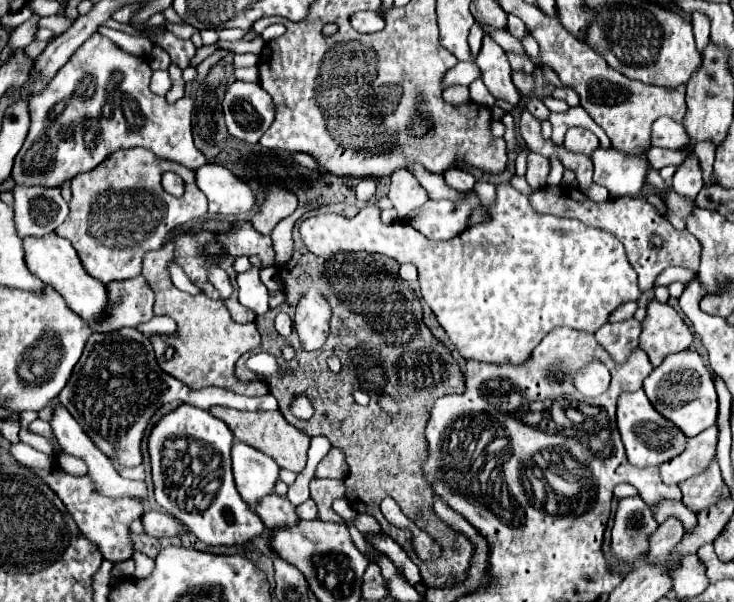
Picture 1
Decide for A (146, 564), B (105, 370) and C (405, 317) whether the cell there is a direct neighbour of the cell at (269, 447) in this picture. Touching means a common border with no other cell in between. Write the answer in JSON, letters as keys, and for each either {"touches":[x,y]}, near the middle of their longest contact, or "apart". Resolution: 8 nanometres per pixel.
{"A":"apart","B":{"touches":[242,409]},"C":{"touches":[293,424]}}

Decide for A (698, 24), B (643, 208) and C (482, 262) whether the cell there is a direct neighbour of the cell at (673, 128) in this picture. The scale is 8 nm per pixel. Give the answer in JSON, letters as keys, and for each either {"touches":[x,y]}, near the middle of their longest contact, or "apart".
{"A":"apart","B":"apart","C":"apart"}

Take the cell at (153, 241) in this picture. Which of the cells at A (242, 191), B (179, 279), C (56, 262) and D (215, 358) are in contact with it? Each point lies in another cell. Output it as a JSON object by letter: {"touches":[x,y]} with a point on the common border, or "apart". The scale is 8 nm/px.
{"A":{"touches":[200,190]},"B":"apart","C":{"touches":[79,258]},"D":{"touches":[147,252]}}

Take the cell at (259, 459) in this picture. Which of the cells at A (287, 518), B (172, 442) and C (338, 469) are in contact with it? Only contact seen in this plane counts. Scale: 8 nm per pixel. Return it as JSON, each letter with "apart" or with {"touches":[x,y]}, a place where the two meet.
{"A":{"touches":[261,498]},"B":{"touches":[234,479]},"C":"apart"}

